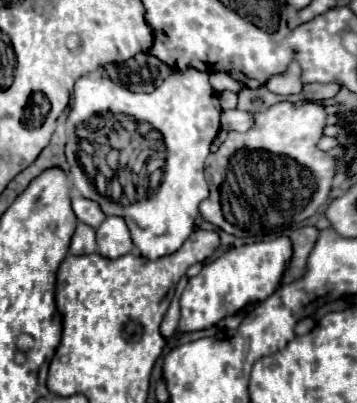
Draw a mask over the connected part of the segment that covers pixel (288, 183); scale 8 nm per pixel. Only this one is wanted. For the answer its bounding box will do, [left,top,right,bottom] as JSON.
[200,102,334,238]

